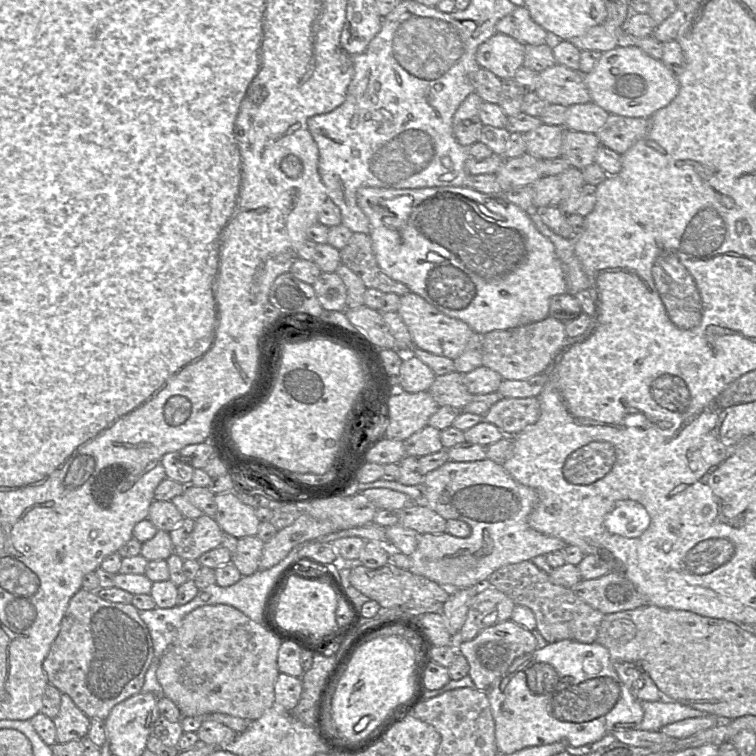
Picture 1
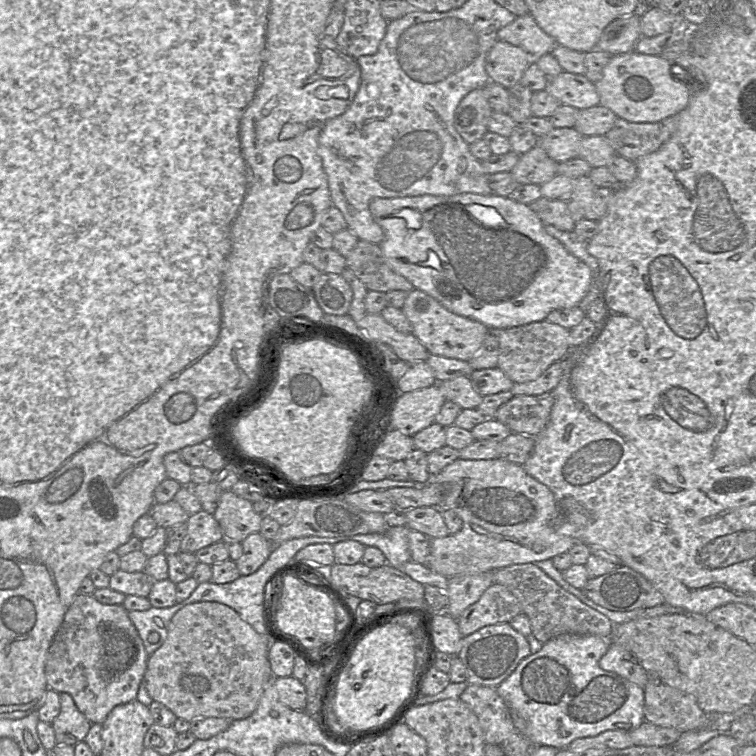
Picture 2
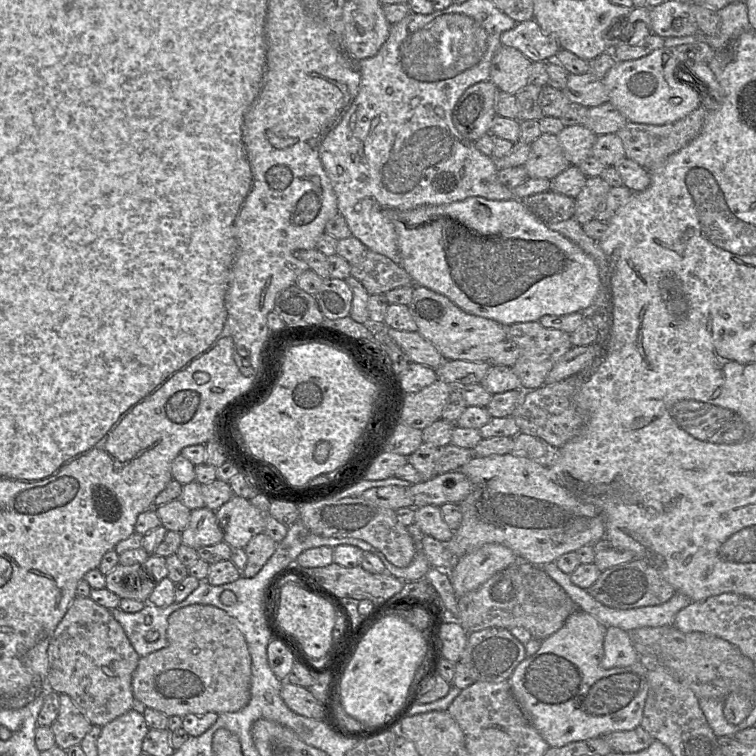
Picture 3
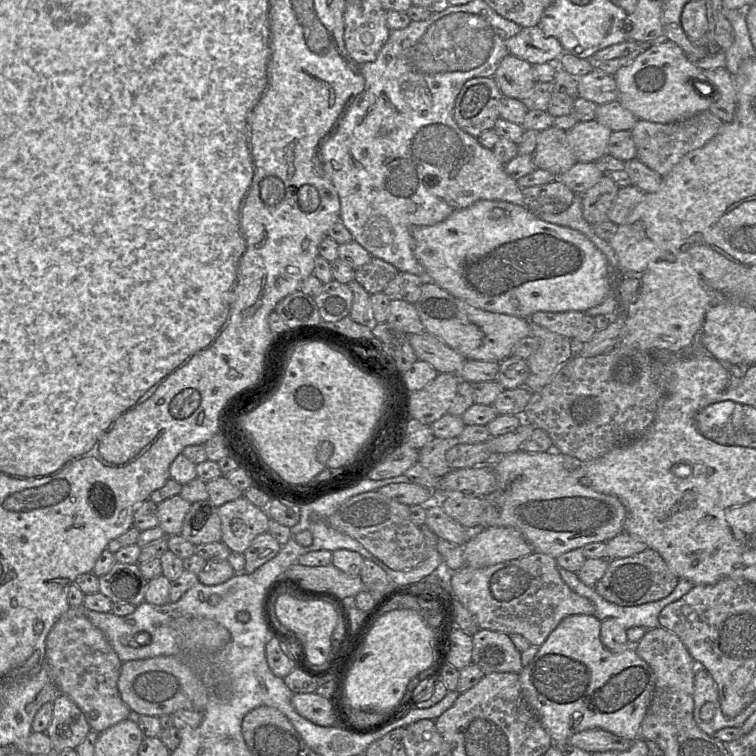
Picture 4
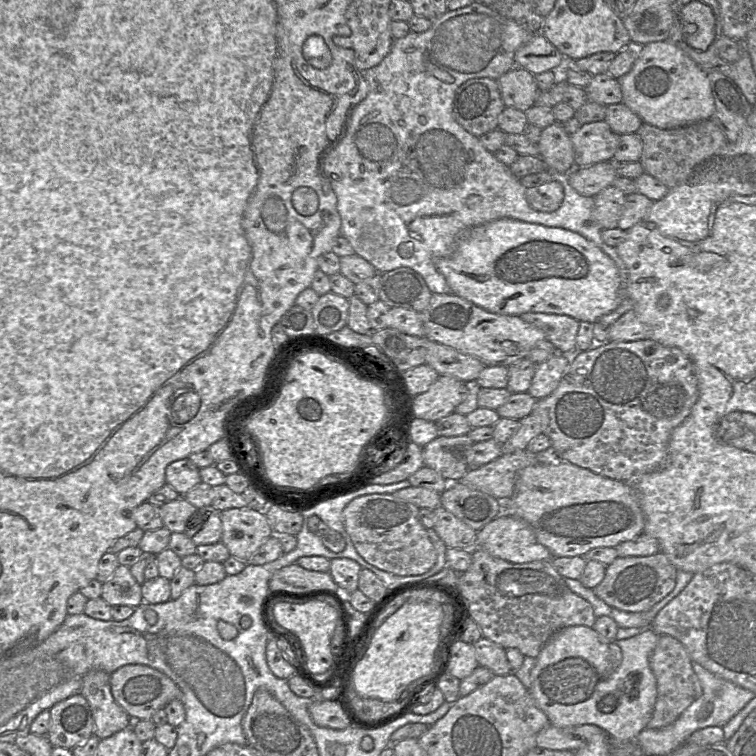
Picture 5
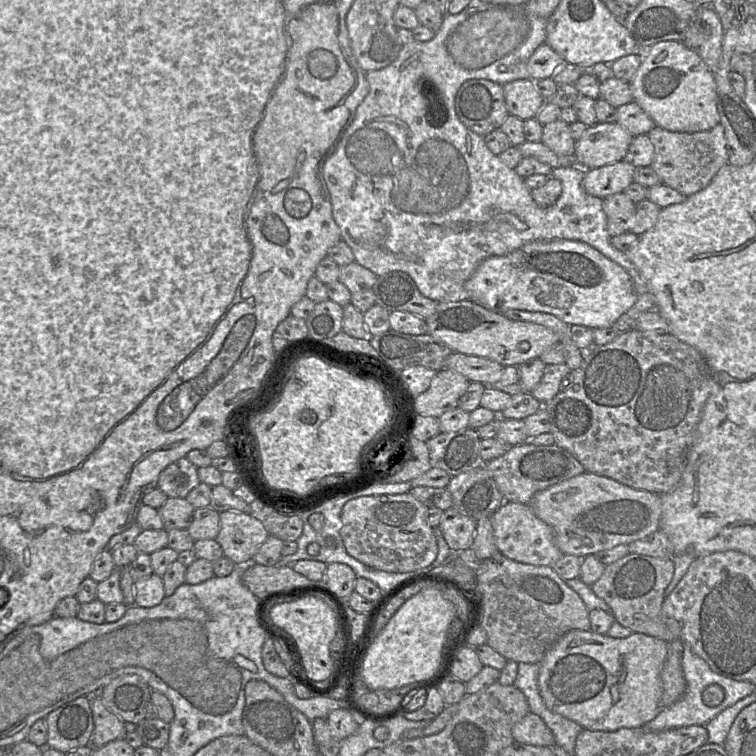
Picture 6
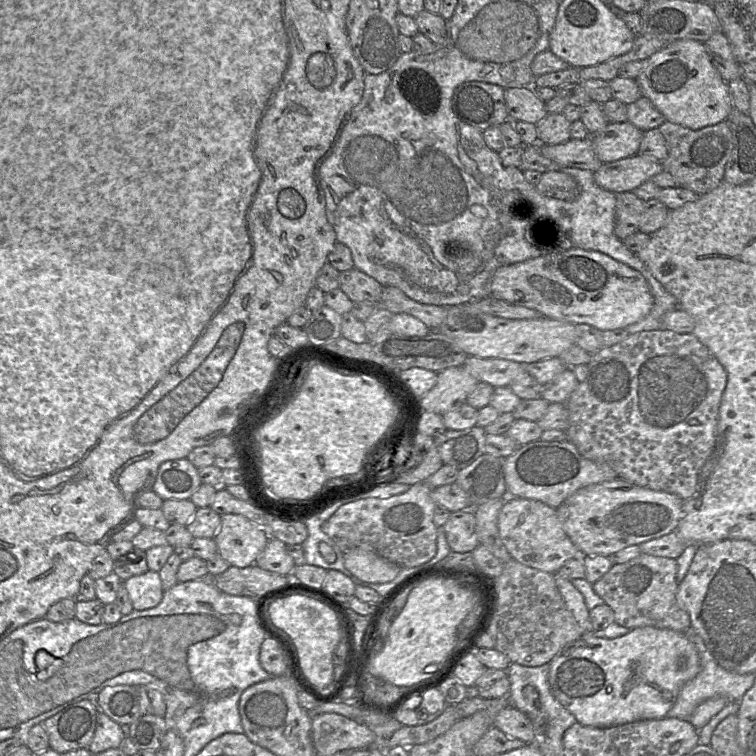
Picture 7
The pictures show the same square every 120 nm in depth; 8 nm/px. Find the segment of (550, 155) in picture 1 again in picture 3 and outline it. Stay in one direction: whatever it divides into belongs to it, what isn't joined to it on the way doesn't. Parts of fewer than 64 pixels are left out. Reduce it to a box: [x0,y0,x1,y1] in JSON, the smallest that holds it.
[556,125,597,166]

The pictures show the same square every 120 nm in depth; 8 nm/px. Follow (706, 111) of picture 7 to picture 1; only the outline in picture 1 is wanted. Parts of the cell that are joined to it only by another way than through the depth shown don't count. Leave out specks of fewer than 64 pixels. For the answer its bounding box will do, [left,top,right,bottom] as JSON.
[583,45,677,117]

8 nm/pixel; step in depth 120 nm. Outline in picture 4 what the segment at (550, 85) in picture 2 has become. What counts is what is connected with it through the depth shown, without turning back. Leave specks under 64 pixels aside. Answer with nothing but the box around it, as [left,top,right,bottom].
[578,69,619,105]

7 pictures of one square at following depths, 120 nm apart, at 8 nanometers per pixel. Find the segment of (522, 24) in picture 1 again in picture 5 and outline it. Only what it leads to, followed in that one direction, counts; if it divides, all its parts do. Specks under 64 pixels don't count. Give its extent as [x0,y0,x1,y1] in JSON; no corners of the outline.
[515,33,568,75]

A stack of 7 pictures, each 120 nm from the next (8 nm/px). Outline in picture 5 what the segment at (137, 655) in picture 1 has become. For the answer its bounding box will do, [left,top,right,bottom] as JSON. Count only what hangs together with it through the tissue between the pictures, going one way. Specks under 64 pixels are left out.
[80,670,128,739]

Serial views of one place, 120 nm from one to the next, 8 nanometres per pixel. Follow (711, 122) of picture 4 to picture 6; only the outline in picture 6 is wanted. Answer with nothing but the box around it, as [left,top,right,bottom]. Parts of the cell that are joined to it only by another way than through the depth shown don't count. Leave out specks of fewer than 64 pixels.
[648,123,728,197]

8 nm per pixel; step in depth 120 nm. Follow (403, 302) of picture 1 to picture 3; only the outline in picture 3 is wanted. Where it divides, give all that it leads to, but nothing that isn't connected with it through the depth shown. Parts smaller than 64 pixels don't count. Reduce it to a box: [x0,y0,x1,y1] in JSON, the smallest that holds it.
[408,286,508,361]

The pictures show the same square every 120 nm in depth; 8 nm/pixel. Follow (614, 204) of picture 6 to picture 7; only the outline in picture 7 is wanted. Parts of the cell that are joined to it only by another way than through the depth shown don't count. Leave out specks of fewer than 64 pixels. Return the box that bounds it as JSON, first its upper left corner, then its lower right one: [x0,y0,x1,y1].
[615,192,645,240]

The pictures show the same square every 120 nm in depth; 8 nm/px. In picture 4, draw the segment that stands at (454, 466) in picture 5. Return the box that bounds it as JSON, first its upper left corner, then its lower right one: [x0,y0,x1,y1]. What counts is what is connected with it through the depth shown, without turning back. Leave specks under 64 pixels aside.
[418,437,460,478]

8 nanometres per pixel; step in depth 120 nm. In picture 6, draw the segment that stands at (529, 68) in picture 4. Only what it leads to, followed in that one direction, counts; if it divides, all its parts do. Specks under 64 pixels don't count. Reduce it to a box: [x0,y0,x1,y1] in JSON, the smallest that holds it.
[503,78,546,120]

